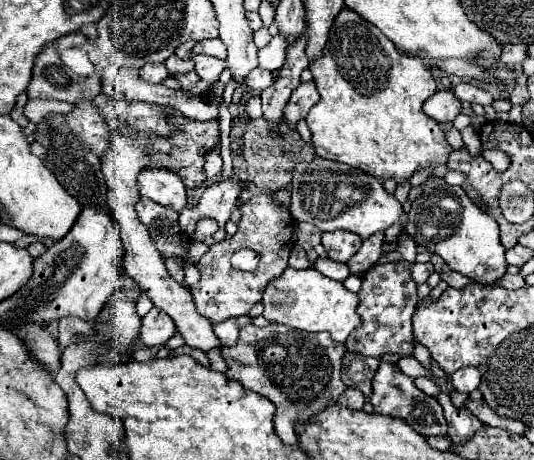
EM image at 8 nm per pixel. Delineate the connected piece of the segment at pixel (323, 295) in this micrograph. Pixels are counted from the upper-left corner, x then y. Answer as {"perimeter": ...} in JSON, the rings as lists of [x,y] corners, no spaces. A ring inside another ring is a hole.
{"perimeter":[[[287,267],[281,279],[275,279],[267,285],[263,293],[263,317],[301,331],[329,331],[331,337],[343,343],[357,325],[361,325],[361,317],[357,313],[359,297],[343,287],[343,283],[333,281],[321,275],[317,269],[293,269]]]}

